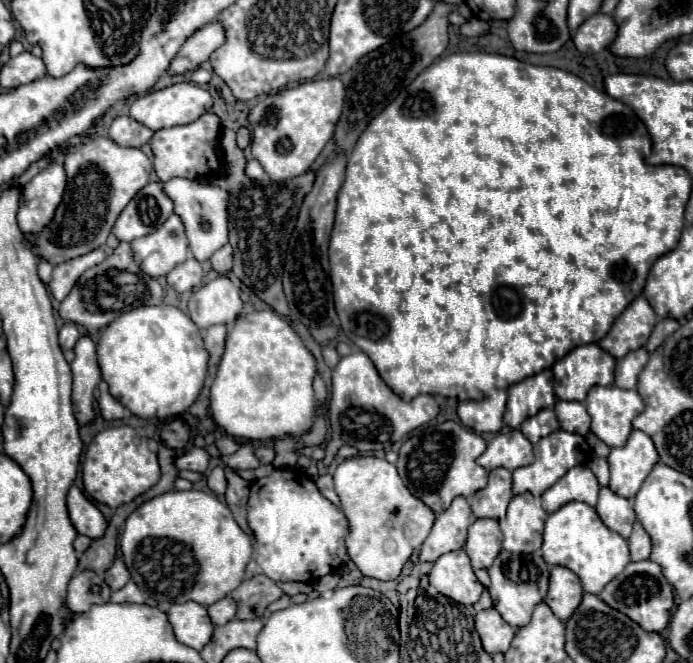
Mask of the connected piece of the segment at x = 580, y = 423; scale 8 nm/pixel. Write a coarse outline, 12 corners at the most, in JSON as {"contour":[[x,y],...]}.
{"contour":[[558,400],[562,430],[586,436],[590,418],[582,402]]}

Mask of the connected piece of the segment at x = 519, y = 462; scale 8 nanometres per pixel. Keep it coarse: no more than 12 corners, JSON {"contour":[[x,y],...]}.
{"contour":[[520,430],[498,434],[476,462],[486,470],[532,464]]}

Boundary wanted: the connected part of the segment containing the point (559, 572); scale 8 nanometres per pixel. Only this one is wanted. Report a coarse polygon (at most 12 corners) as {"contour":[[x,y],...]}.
{"contour":[[550,568],[544,602],[566,622],[582,598],[580,578]]}

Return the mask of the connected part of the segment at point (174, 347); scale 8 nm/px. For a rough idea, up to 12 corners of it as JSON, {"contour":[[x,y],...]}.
{"contour":[[138,306],[98,340],[110,394],[140,418],[184,414],[208,370],[180,308]]}

